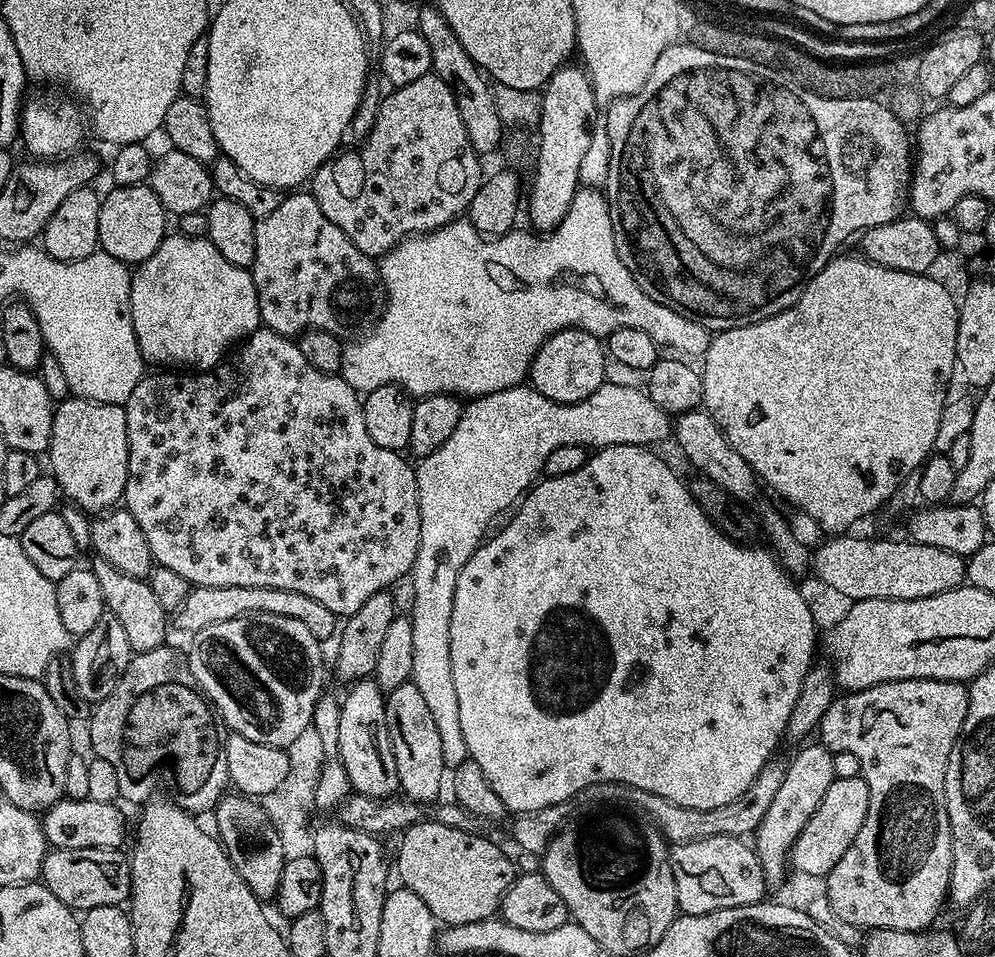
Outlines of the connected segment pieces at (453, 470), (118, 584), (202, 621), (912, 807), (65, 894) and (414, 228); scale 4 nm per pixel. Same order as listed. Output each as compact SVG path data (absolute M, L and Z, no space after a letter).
M606 382L584 400L573 404L559 404L543 396L537 388L521 386L469 399L464 404L464 413L462 418L458 418L454 434L450 434L450 438L446 438L446 442L442 442L442 446L438 446L434 454L419 461L416 485L420 511L420 541L416 561L410 573L410 619L414 630L414 666L410 683L418 686L426 701L426 707L434 717L438 734L442 737L442 758L449 769L454 769L463 760L469 759L466 738L462 738L462 721L458 719L458 694L454 691L454 674L450 666L450 614L454 610L454 590L458 586L458 574L462 566L466 566L468 559L480 547L492 519L499 512L507 513L537 483L538 477L543 473L546 458L550 458L550 454L554 454L558 446L582 444L589 450L609 448L615 444L656 446L659 440L664 440L667 436L669 439L673 432L674 424L669 413L654 406L643 387L631 388L628 384Z
M93 555L91 559L90 567L94 578L98 578L100 583L107 615L118 618L133 653L161 647L165 643L164 635L168 632L168 624L170 628L170 616L159 604L158 598L154 598L154 590L150 590L147 579L122 574L122 570L110 566L110 562L106 562L106 558L101 556Z
M192 586L189 587L184 601L174 613L174 624L185 634L198 630L206 630L206 626L214 626L214 622L230 622L230 618L248 616L252 612L262 614L282 614L286 618L294 618L302 622L310 634L321 642L335 637L338 632L338 617L327 606L322 606L317 599L307 594L298 594L294 590L274 590L274 586Z
M895 680L878 686L863 688L860 692L850 692L837 695L836 701L822 714L818 729L819 743L833 752L849 752L855 754L860 763L860 770L866 786L870 790L870 806L866 810L864 828L854 834L854 842L850 842L850 850L838 858L838 866L830 870L826 877L828 889L826 895L832 915L844 924L853 924L856 928L871 930L873 928L897 928L907 932L918 932L933 927L940 907L948 900L950 886L950 866L952 865L952 835L950 834L950 818L944 797L944 771L946 762L950 762L950 750L954 750L954 742L962 730L962 722L966 718L968 709L968 690L959 680Z
M52 848L40 871L42 883L67 908L81 913L98 906L123 905L132 894L132 866L122 853L120 848Z
M429 74L418 78L418 82L410 82L401 88L392 88L389 93L389 96L387 93L381 99L380 113L370 130L370 134L359 145L360 156L356 152L341 151L325 162L312 175L310 181L310 191L318 202L318 206L322 206L322 214L326 214L326 218L330 218L330 222L334 222L334 226L338 226L338 230L342 230L342 234L346 234L346 238L350 238L350 242L354 242L354 246L358 246L358 250L362 250L362 254L373 258L385 256L395 244L401 244L409 236L427 234L434 231L435 228L446 226L451 220L457 219L461 214L467 213L468 204L474 198L474 194L478 194L482 183L482 175L480 176L481 153L474 150L474 146L466 134L466 126L462 122L462 114L458 114L458 102L454 102L454 94L450 90L450 86L446 86L446 82L442 82L442 78L438 78L435 74Z

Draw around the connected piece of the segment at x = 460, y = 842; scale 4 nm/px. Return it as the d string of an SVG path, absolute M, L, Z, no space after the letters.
M425 818L405 828L399 837L401 840L400 849L396 852L396 864L394 860L395 875L396 872L400 875L399 883L403 887L418 894L418 898L426 902L430 914L434 914L441 925L469 924L495 917L500 899L518 875L518 869L512 865L511 858L494 841L476 835L475 831L464 832L460 828L442 826L435 818Z

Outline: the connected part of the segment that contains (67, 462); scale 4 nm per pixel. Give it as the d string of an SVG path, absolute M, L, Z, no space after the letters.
M69 395L59 401L52 413L52 437L48 443L46 460L52 463L50 474L56 480L57 489L68 495L67 499L89 514L103 514L119 505L124 499L128 477L128 427L123 407L103 404Z

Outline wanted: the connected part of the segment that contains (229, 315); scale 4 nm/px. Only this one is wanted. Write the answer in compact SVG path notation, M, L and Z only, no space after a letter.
M179 234L165 235L164 242L150 254L142 263L135 265L135 273L132 277L132 321L134 322L134 334L138 338L140 352L145 361L152 366L180 366L176 364L189 364L192 370L207 370L220 363L226 353L233 346L239 345L241 341L252 335L257 328L261 327L260 311L258 310L258 294L252 284L252 273L246 268L236 268L234 262L226 262L222 254L210 242L206 242L202 236L181 236Z

